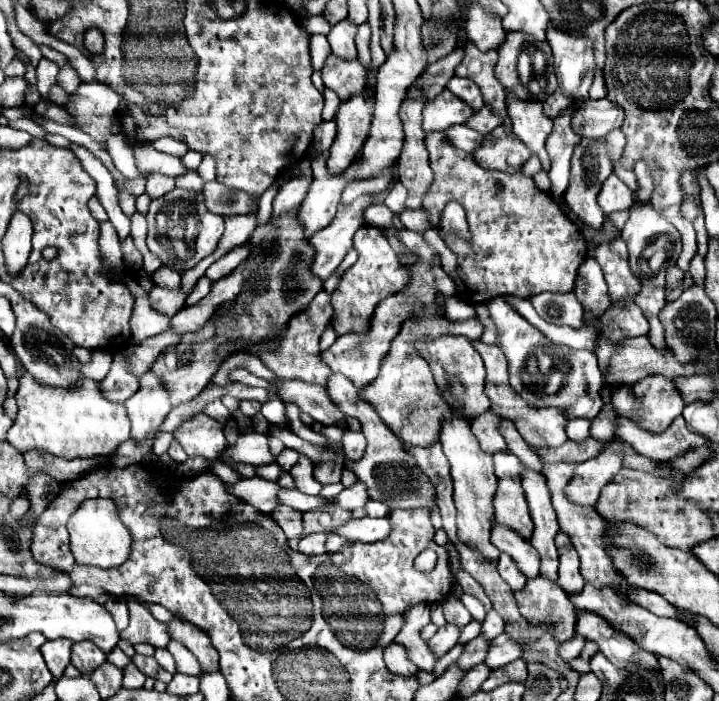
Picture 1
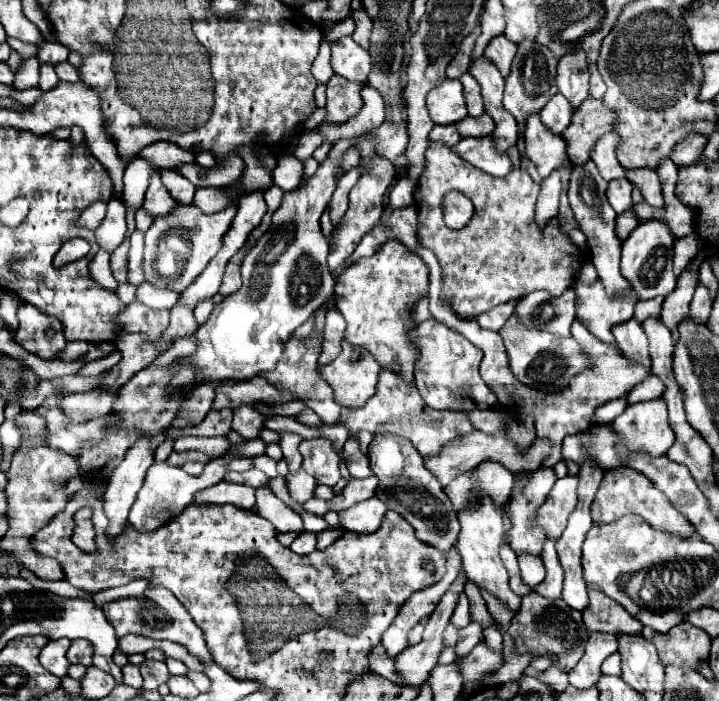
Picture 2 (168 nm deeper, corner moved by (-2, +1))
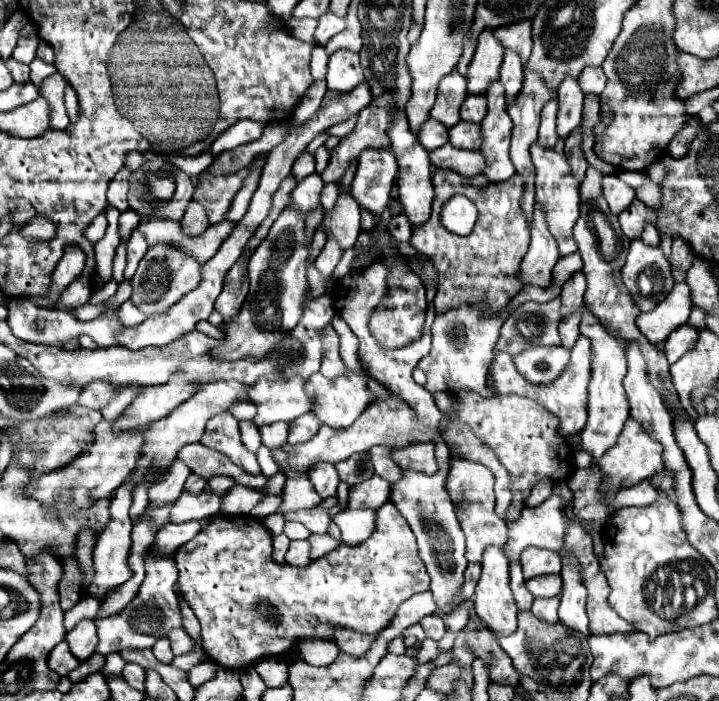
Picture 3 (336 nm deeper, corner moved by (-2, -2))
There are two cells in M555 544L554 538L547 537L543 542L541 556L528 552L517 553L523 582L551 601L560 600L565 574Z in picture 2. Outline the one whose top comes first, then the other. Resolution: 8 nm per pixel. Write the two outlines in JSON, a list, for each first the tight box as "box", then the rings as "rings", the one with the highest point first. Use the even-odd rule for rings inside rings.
[{"box":[535,537,564,601],"rings":[[[547,537],[543,542],[541,559],[546,570],[546,576],[538,584],[535,591],[551,601],[560,600],[563,591],[564,568],[560,564],[555,548],[556,540]]]},{"box":[517,552,546,589],"rings":[[[521,552],[517,553],[517,561],[523,582],[532,589],[536,588],[546,576],[541,556]]]}]

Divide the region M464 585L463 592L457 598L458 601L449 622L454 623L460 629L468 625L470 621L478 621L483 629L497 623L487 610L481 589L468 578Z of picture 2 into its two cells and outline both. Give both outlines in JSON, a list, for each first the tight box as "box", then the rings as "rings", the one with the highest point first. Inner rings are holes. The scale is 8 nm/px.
[{"box":[463,578,497,629],"rings":[[[468,578],[465,580],[463,591],[468,597],[469,608],[470,608],[470,617],[472,621],[478,621],[482,625],[483,629],[490,627],[497,623],[494,618],[491,617],[489,611],[487,610],[486,603],[481,594],[481,589],[478,588],[473,582]]]},{"box":[449,591,472,629],"rings":[[[464,591],[459,594],[457,600],[457,604],[454,608],[454,612],[452,612],[453,614],[451,619],[449,619],[449,622],[454,623],[456,627],[462,629],[472,621],[470,617],[470,605]]]}]

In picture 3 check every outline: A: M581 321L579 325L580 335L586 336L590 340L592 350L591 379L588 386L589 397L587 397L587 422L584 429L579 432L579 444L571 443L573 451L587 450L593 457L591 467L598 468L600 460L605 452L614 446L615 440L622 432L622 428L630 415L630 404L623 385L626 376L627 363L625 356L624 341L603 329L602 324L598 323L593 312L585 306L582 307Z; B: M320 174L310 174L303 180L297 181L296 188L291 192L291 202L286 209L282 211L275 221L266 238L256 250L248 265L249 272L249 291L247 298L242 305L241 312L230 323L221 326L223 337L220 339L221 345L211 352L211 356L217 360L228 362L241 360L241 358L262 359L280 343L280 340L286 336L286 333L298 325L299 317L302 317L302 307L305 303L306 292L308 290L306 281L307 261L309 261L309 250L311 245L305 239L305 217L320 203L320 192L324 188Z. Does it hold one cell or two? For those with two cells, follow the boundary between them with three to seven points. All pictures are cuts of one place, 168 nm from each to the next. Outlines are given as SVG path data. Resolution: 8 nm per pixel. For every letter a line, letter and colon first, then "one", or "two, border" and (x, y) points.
A: one
B: one

